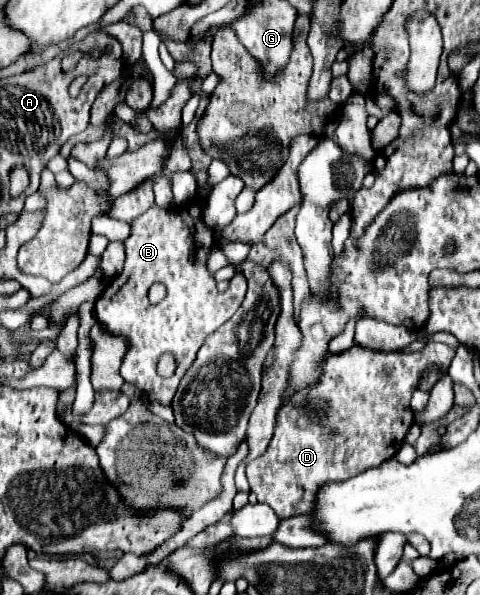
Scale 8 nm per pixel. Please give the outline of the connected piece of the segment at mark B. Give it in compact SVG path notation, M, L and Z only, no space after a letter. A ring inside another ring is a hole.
M203 201L191 203L179 211L151 207L131 223L131 235L125 239L125 267L121 275L111 279L95 303L95 317L103 329L129 339L129 349L121 363L121 377L133 383L141 393L153 395L153 399L165 407L171 407L179 381L201 347L197 345L199 339L207 339L207 335L223 325L245 297L245 289L217 291L206 266L209 249L215 246L213 230L203 223ZM185 215L191 215L189 225L185 225ZM153 283L167 285L167 297L159 305L151 305L147 299L147 291ZM163 353L175 357L177 369L173 377L161 377L157 373L157 363Z

